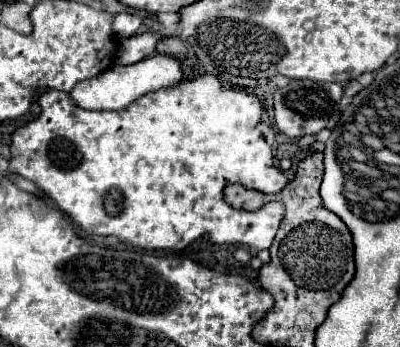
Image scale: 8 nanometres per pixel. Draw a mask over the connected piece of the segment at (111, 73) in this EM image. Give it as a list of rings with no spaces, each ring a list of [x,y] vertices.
[[[153,55],[153,57],[147,57],[133,65],[115,65],[109,71],[93,77],[93,79],[87,79],[85,83],[79,83],[69,95],[77,105],[81,105],[85,109],[115,111],[115,109],[125,109],[127,105],[131,105],[135,99],[139,99],[141,95],[145,95],[149,91],[171,87],[171,85],[179,83],[181,79],[183,79],[183,71],[181,71],[181,63],[177,59],[173,59],[169,55],[167,57]]]

